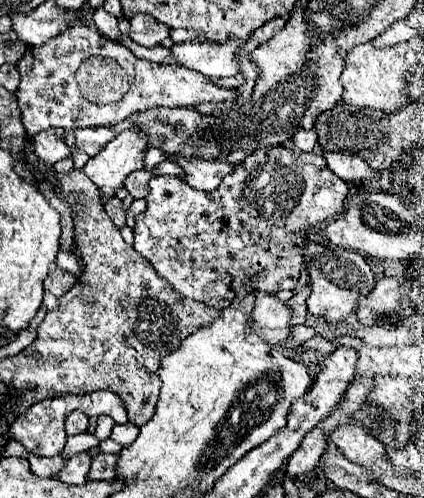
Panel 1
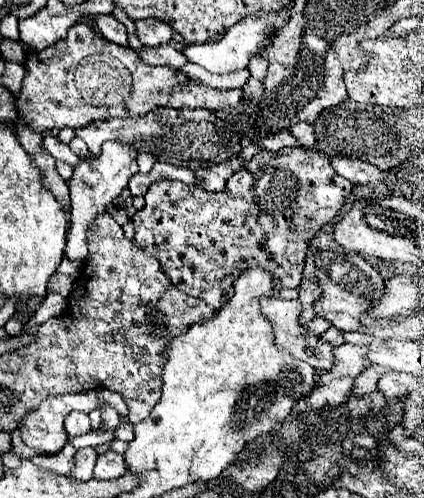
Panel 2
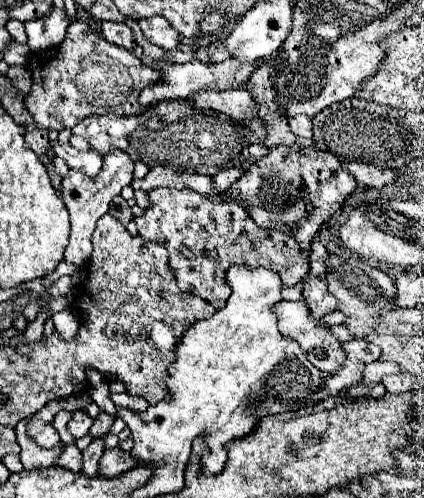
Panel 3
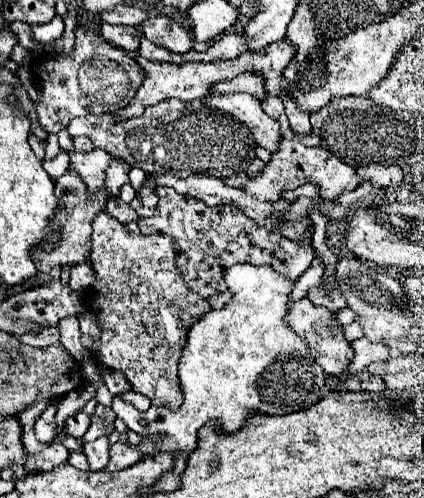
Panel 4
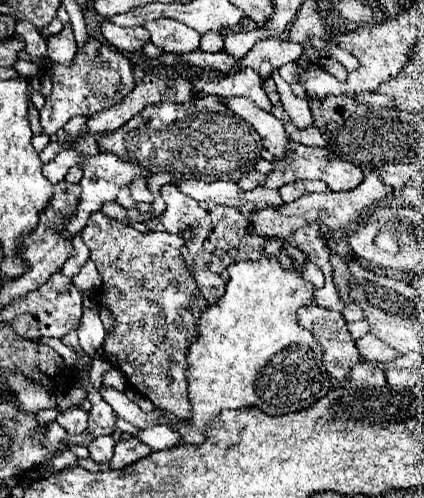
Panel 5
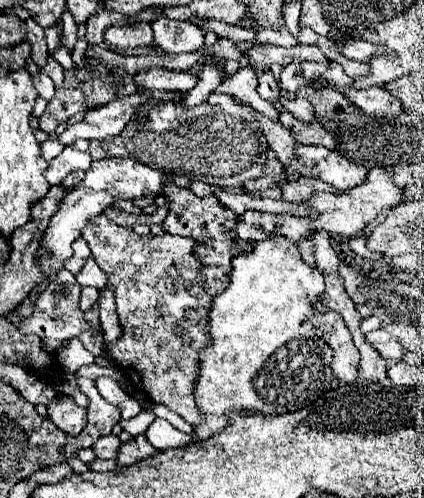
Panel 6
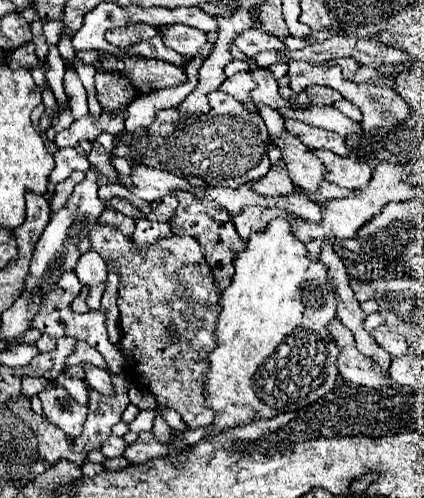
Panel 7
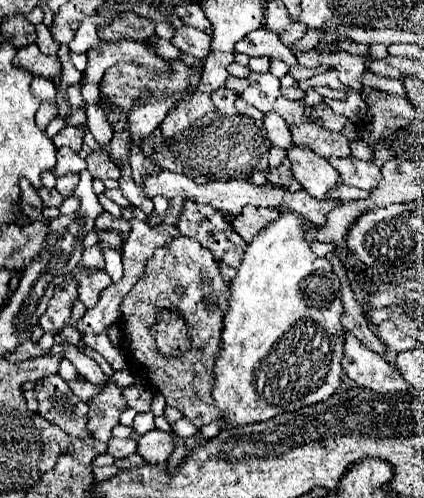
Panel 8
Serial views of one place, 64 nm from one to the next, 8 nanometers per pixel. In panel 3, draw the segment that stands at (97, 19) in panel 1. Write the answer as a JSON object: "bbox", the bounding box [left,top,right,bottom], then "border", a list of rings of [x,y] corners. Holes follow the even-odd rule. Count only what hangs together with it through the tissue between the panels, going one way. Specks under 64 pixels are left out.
{"bbox":[100,20,134,50],"border":[[[104,20],[100,28],[102,28],[102,36],[108,42],[112,42],[116,46],[122,46],[122,48],[128,48],[128,50],[134,48],[132,30],[124,22],[108,22],[108,20]]]}

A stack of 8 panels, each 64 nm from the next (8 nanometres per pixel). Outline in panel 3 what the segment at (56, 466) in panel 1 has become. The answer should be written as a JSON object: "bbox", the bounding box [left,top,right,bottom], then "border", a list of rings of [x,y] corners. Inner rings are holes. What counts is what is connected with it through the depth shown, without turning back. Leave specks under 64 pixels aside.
{"bbox":[56,444,82,472],"border":[[[66,444],[62,456],[56,460],[56,466],[62,466],[62,468],[78,472],[82,468],[82,452],[74,444]]]}

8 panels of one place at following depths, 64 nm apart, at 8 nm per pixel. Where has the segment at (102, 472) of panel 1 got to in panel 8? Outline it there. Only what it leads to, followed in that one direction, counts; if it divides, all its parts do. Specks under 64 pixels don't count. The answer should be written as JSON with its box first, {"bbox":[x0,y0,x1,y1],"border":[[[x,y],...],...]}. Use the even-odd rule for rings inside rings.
{"bbox":[136,430,200,464],"border":[[[152,430],[144,436],[140,436],[136,454],[140,454],[150,464],[166,464],[166,460],[170,458],[170,454],[174,450],[176,440],[186,442],[188,448],[194,448],[196,444],[200,444],[200,438],[194,438],[194,436],[186,438],[186,440],[180,440],[176,434],[168,434],[168,432],[162,432],[162,430]]]}

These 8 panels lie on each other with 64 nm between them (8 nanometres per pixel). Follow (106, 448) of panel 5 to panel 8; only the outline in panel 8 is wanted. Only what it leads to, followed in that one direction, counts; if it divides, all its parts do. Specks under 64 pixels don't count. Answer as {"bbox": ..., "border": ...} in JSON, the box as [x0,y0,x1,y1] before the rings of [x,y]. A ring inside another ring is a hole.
{"bbox":[106,438,136,458],"border":[[[110,438],[106,454],[114,456],[114,458],[126,458],[126,456],[134,454],[134,450],[136,450],[136,442],[134,442],[132,438],[126,438],[126,440],[120,440],[120,438]]]}

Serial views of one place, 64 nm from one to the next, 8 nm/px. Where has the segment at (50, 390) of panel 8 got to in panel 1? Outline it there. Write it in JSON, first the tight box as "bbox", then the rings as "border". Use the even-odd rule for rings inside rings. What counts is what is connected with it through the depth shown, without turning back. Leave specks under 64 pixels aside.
{"bbox":[66,410,88,436],"border":[[[76,410],[76,412],[68,414],[68,418],[66,418],[66,434],[68,436],[82,434],[82,432],[86,432],[86,428],[88,428],[88,416],[84,412]]]}

